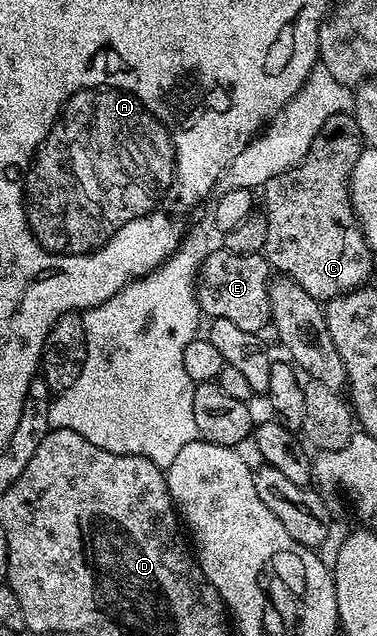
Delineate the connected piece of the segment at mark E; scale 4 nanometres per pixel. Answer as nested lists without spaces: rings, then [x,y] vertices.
[[[222,247],[216,248],[203,260],[195,278],[195,299],[199,303],[200,310],[208,313],[211,319],[229,319],[241,331],[262,334],[263,328],[268,328],[271,321],[271,304],[269,303],[269,266],[266,256],[251,253],[248,257],[239,257],[236,253]]]

